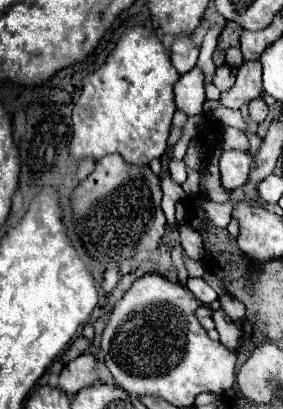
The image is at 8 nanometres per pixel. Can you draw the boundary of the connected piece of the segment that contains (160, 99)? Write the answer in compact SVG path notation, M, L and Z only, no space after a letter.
M130 27L120 37L116 49L110 53L106 63L84 79L82 95L74 105L72 111L72 123L74 123L74 135L70 141L70 157L76 161L82 159L102 159L104 155L118 153L124 161L132 165L148 165L152 159L158 159L166 151L172 115L176 111L174 105L174 83L180 79L178 71L172 67L168 53L164 45L158 39L158 33L154 29L144 27Z

